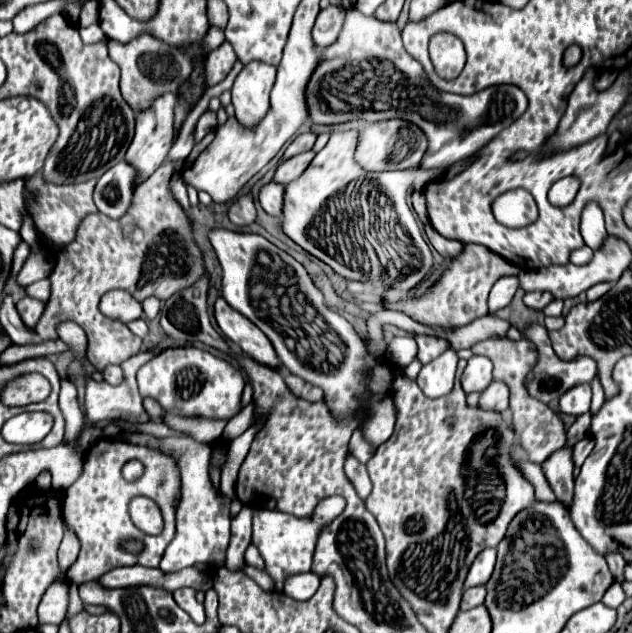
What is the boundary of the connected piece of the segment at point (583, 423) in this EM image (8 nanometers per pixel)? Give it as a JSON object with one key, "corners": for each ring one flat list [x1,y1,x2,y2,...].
{"corners":[[591,413,577,417,567,431,567,441,564,447,573,447,578,441,590,434]]}

